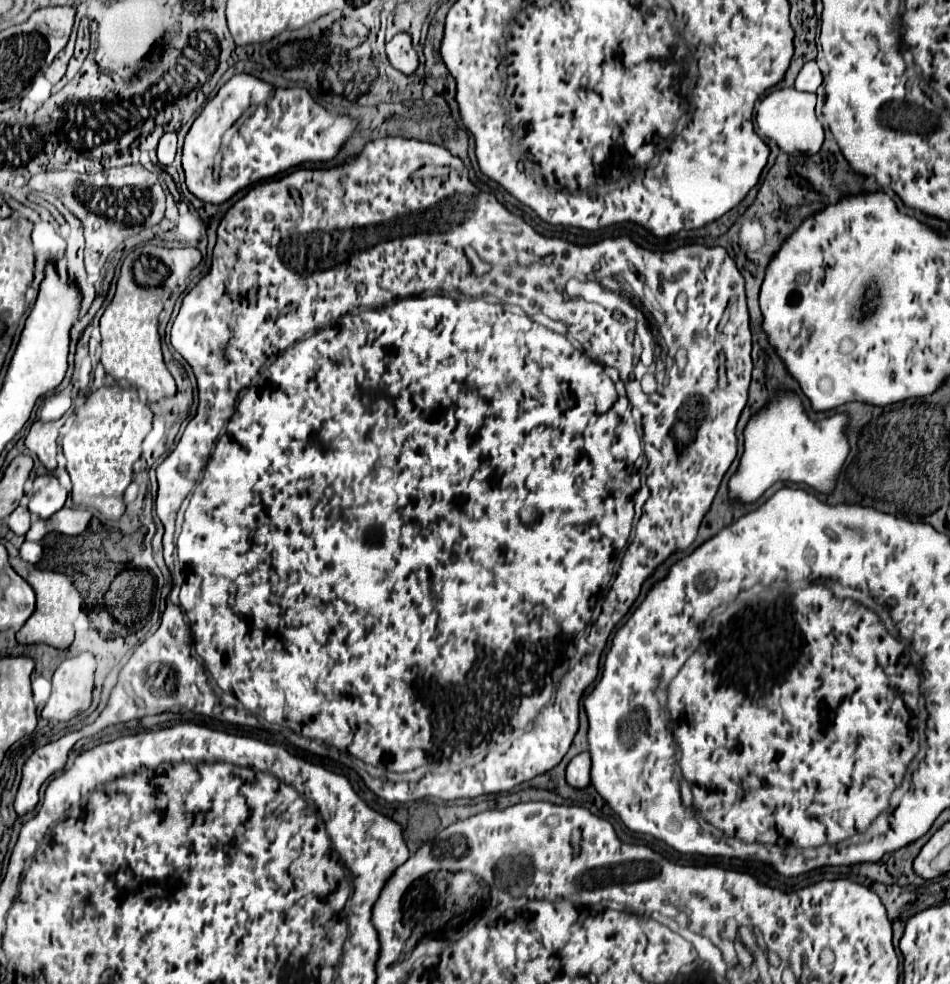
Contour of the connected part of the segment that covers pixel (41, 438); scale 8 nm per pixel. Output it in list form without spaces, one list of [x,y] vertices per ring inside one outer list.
[[[65,418],[55,420],[55,422],[33,422],[29,428],[29,434],[25,438],[25,446],[41,460],[41,464],[47,470],[53,470],[57,466],[55,456],[57,456],[57,434],[59,428],[63,426]]]

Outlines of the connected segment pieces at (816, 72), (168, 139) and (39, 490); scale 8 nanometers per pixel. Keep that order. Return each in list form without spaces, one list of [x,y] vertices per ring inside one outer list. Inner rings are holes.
[[[807,62],[795,80],[795,88],[801,92],[815,92],[823,82],[821,70],[815,62]]]
[[[174,132],[165,133],[159,141],[156,152],[159,164],[172,164],[177,152],[177,134]]]
[[[45,474],[45,476],[37,476],[33,480],[33,486],[27,492],[27,498],[29,498],[31,514],[35,514],[39,518],[49,518],[57,510],[63,508],[67,490],[59,484],[55,474]]]

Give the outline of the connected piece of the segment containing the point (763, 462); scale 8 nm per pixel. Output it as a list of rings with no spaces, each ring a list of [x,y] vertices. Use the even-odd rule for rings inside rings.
[[[785,390],[785,396],[773,396],[773,400],[769,400],[761,412],[755,412],[745,426],[745,452],[729,480],[729,502],[757,502],[763,492],[779,480],[807,484],[829,496],[837,484],[841,464],[849,454],[845,424],[849,424],[849,416],[843,412],[813,422],[793,390]]]

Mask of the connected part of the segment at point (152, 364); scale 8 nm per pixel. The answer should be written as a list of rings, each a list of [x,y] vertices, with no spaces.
[[[149,244],[135,248],[123,260],[117,292],[101,316],[101,364],[105,372],[115,380],[127,380],[133,388],[143,388],[149,402],[173,396],[177,390],[161,356],[157,316],[171,296],[171,280],[189,276],[199,262],[201,252],[197,248],[159,248]]]

